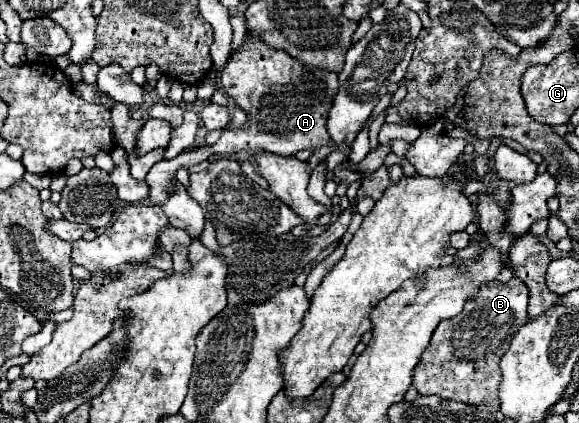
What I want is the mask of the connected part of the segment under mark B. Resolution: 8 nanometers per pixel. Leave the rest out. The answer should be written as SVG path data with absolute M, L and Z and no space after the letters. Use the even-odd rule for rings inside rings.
M512 278L506 284L492 282L480 288L480 292L468 300L460 316L442 320L434 330L432 340L412 374L416 390L420 394L436 394L446 400L474 406L498 400L498 360L508 350L508 344L520 326L526 324L526 306L528 288L518 278Z

